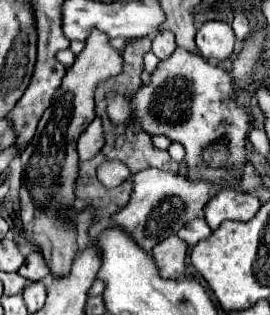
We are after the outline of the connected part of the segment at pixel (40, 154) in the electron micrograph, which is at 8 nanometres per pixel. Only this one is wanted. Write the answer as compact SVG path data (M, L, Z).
M93 31L87 39L85 49L77 55L73 67L67 69L61 87L55 93L51 107L43 113L33 141L21 155L23 177L21 177L21 219L25 237L37 245L49 271L57 275L69 273L77 255L77 231L73 225L57 221L57 207L69 207L75 201L75 179L79 171L77 139L95 117L95 89L99 83L121 73L121 53L109 45L109 37L101 31Z

